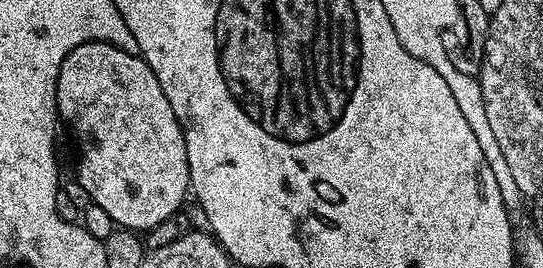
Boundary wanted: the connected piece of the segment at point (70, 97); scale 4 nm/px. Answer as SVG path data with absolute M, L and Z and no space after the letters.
M87 41L78 47L74 47L74 51L70 51L70 55L66 55L66 59L62 59L62 67L58 71L56 112L59 120L63 124L65 121L76 132L78 141L78 174L76 174L76 180L82 187L86 187L93 204L102 207L106 211L106 215L110 215L110 219L121 230L147 231L183 208L184 196L187 198L190 193L184 133L180 129L179 119L170 107L170 99L166 99L166 95L162 95L162 86L158 84L154 71L150 71L150 67L142 58L138 55L128 54L126 50L119 49L118 46L112 46L108 42Z

